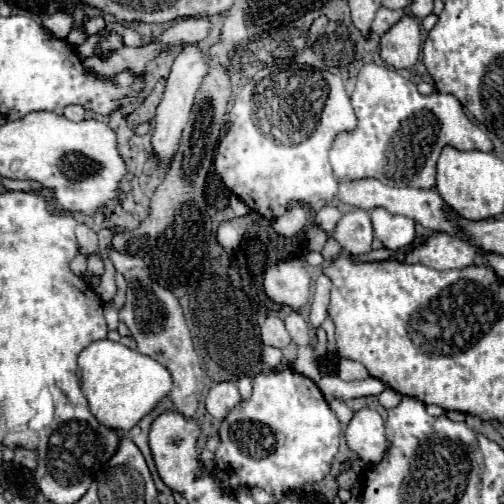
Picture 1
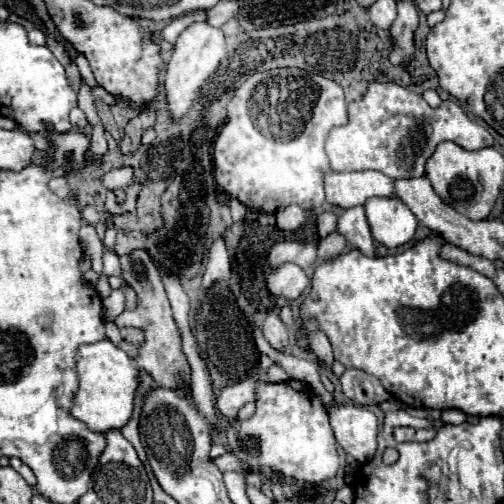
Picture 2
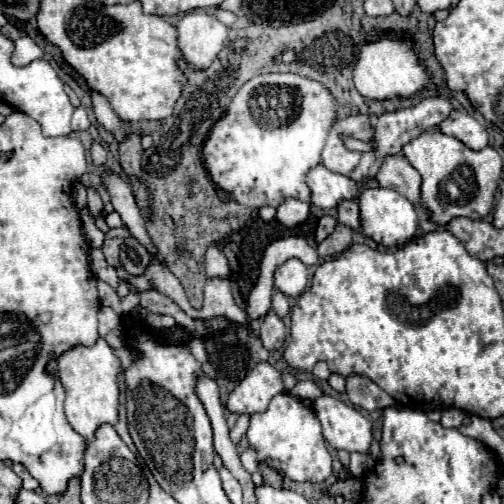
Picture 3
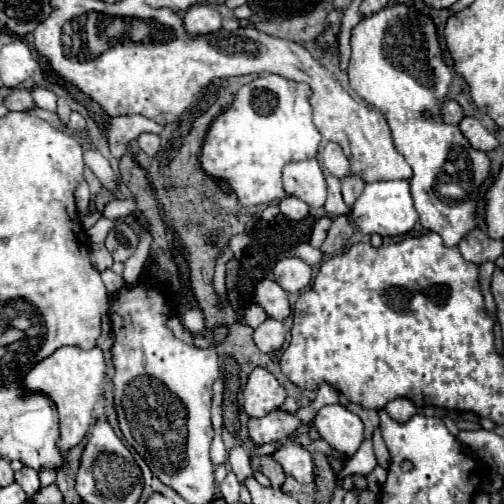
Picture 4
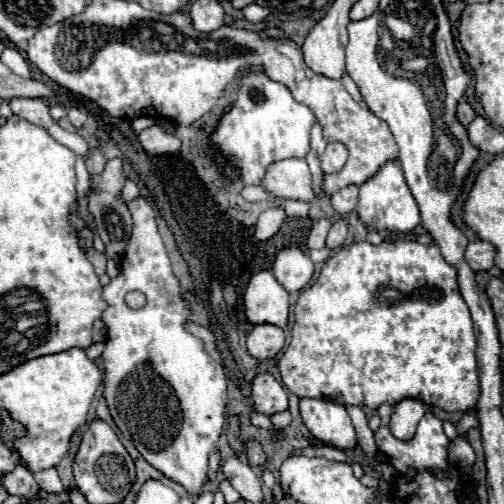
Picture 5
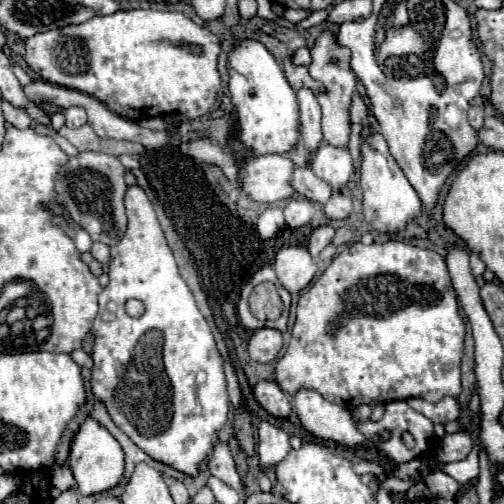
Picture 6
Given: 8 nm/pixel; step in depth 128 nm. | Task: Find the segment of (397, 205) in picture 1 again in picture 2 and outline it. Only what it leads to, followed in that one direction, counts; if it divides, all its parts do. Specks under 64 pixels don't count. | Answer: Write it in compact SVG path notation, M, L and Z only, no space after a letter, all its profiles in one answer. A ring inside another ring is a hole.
M376 170L362 172L328 172L324 176L326 202L340 208L354 208L372 196L394 196L392 178Z

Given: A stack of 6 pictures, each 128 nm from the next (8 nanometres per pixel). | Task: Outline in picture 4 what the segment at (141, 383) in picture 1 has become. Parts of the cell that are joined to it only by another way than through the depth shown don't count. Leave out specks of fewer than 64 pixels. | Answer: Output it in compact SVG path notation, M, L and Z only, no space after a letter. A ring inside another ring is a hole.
M62 346L52 356L38 362L20 382L26 394L46 394L58 410L60 416L60 440L56 446L60 452L68 452L74 448L84 434L90 430L92 410L100 398L100 386L106 378L106 362L100 348L82 350L76 346Z

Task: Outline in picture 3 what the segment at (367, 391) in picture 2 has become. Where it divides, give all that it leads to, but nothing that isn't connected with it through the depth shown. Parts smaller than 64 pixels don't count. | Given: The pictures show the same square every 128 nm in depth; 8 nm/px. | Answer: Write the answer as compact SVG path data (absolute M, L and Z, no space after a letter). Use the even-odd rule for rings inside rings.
M348 376L346 394L354 406L360 406L368 412L384 410L384 408L396 404L392 396L388 396L382 388L378 388L372 380L368 380L364 376Z

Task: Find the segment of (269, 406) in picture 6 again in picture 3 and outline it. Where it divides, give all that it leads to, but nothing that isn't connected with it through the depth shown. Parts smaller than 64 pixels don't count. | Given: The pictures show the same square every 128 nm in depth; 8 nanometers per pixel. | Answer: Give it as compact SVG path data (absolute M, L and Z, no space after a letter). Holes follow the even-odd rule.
M260 362L228 396L226 408L236 414L264 412L276 394L286 392L280 374L268 364Z

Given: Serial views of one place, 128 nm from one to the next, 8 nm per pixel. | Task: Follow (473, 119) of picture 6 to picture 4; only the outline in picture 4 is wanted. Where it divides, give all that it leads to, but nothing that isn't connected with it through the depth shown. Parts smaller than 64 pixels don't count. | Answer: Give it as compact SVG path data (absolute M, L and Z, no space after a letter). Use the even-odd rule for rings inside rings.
M448 100L444 104L442 114L444 114L444 122L448 122L448 124L460 124L464 118L464 110L456 100Z

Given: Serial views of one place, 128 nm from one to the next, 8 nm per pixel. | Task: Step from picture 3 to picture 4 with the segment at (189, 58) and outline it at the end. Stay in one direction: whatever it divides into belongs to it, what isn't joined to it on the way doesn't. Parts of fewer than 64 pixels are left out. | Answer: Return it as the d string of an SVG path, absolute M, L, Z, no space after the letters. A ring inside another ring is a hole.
M198 4L196 8L190 8L184 16L184 28L190 36L198 34L210 34L220 30L222 18L210 4Z

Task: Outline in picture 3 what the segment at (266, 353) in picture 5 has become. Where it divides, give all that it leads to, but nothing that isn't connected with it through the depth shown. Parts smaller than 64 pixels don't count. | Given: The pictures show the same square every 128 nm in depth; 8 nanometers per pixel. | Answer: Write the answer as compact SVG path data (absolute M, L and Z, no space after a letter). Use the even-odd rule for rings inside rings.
M268 312L266 318L262 320L260 340L262 340L266 350L282 348L282 344L286 340L286 326L284 326L284 322L274 312Z

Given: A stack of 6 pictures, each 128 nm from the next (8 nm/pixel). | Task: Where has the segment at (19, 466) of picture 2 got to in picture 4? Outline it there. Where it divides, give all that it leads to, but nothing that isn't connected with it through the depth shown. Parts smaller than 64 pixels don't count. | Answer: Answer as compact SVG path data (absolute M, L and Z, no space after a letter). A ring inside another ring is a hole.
M22 468L14 474L16 478L16 484L20 484L24 488L24 492L28 492L28 496L36 494L38 488L40 488L40 482L38 482L38 472L32 470L32 468Z

